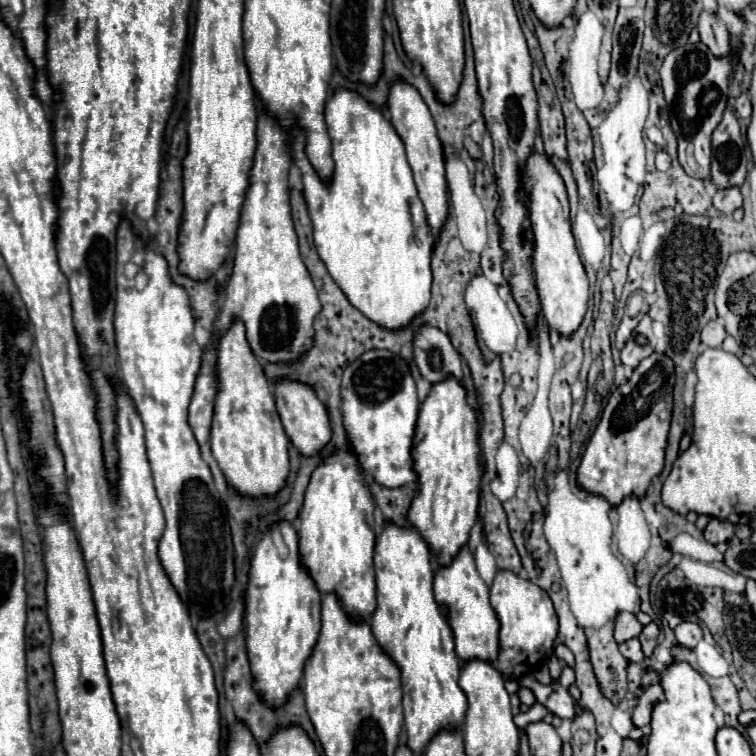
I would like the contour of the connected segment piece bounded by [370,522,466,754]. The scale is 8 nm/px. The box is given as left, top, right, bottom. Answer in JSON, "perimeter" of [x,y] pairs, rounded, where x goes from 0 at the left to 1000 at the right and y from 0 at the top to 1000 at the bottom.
{"perimeter":[[[519,690],[508,693],[505,706],[497,712],[495,749],[500,802],[489,817],[489,828],[500,852],[519,868],[532,889],[537,984],[556,997],[577,968],[611,960],[614,955],[616,923],[606,907],[608,870],[601,860],[593,807],[585,804],[571,786],[574,754],[569,725],[558,706]]]}

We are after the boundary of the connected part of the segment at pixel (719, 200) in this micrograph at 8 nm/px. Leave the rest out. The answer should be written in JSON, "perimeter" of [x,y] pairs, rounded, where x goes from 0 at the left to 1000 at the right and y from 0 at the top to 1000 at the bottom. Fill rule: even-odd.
{"perimeter":[[[960,249],[960,251],[950,251],[944,265],[942,265],[944,275],[955,283],[955,286],[963,286],[968,283],[974,275],[981,272],[981,259],[979,259],[979,251],[976,249]]]}

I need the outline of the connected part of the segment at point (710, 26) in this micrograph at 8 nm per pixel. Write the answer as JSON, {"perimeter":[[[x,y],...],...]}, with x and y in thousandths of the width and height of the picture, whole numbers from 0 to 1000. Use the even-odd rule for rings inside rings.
{"perimeter":[[[931,13],[923,24],[921,37],[926,42],[926,53],[939,63],[942,71],[947,71],[947,74],[963,71],[966,45],[963,45],[963,37],[958,34],[958,29],[952,29],[950,19],[937,19]]]}

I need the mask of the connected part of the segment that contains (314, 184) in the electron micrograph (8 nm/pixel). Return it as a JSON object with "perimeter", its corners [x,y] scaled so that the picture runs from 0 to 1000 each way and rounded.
{"perimeter":[[[447,116],[439,122],[431,138],[431,164],[434,180],[439,185],[442,212],[442,225],[434,238],[426,238],[423,230],[418,230],[418,222],[410,217],[402,201],[402,175],[392,167],[386,169],[386,209],[389,217],[399,225],[399,254],[415,296],[418,331],[431,349],[437,365],[455,384],[466,405],[471,405],[497,429],[524,437],[529,431],[537,431],[550,415],[556,415],[566,405],[571,378],[569,344],[574,325],[574,315],[569,310],[569,299],[561,283],[553,275],[548,280],[542,280],[540,275],[542,254],[550,251],[550,243],[545,222],[537,214],[534,190],[524,177],[521,167],[508,156],[508,151],[489,135],[481,135],[481,130],[463,116]]]}

